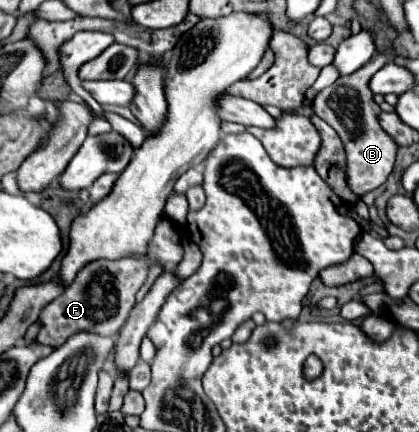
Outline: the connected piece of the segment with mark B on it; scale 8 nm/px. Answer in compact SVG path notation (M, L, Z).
M379 53L369 63L365 63L357 73L339 77L337 83L327 87L313 99L315 115L319 115L323 121L327 121L343 141L345 155L347 155L345 181L347 181L349 189L361 197L387 181L389 173L393 171L395 155L399 149L399 145L393 139L389 139L389 135L385 135L385 131L381 131L381 125L379 125L381 107L373 101L373 93L369 89L371 77L381 67L385 67L389 61L391 61L391 53Z

